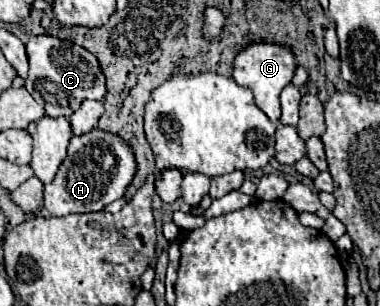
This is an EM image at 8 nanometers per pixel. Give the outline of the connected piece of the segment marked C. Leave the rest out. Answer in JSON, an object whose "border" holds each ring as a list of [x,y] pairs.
{"border":[[[31,36],[27,42],[27,56],[29,76],[25,80],[25,88],[37,102],[41,96],[45,104],[51,104],[51,112],[45,112],[47,116],[69,118],[83,104],[83,100],[105,98],[105,76],[99,60],[89,50],[55,36]]]}

